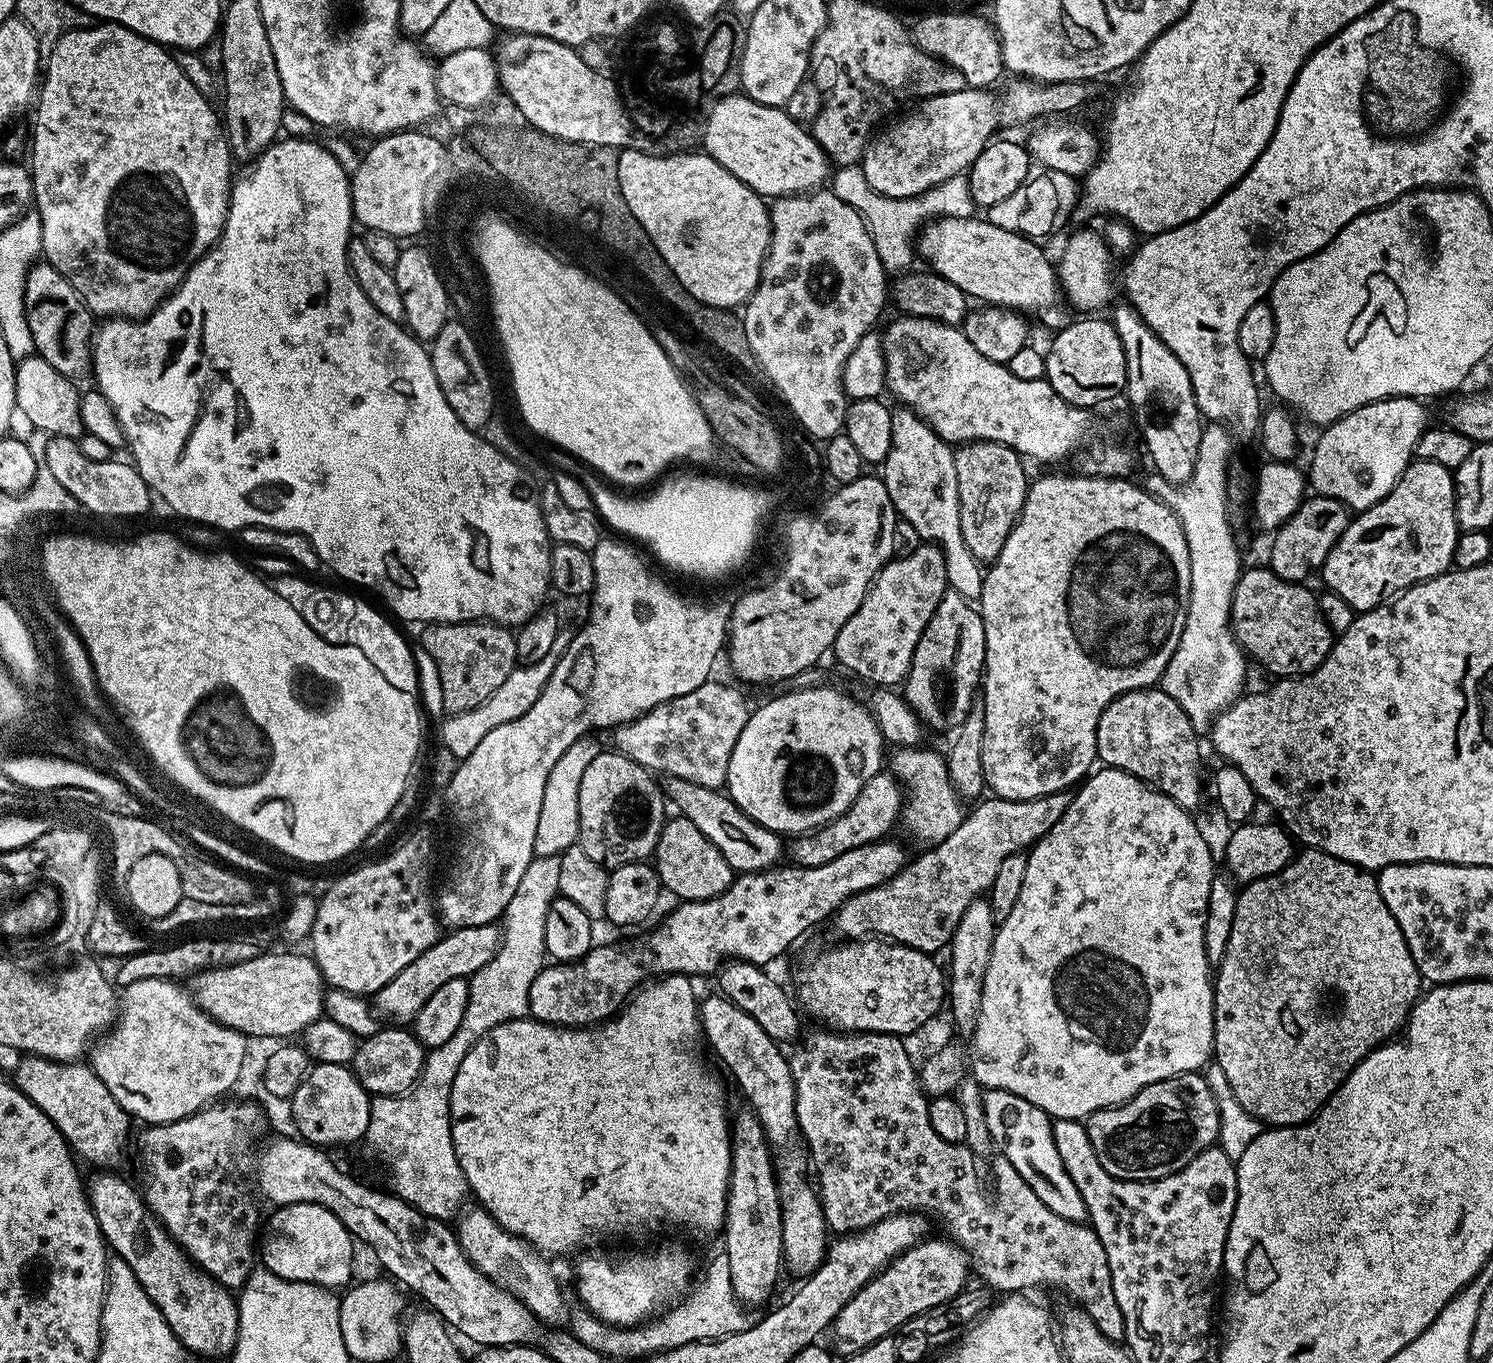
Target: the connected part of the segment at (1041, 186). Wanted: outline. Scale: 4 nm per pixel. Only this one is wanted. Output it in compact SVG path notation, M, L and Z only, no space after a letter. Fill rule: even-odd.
M1033 163L1022 186L1018 186L1018 190L1014 190L1006 202L998 202L990 209L990 219L993 224L1002 226L1002 230L1044 242L1047 236L1054 235L1067 222L1068 215L1076 208L1076 200L1078 204L1077 177Z

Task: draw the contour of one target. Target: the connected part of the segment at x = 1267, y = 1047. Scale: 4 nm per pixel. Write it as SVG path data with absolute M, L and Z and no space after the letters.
M1308 848L1304 853L1301 851L1282 871L1264 876L1239 889L1234 926L1230 926L1230 942L1226 942L1226 954L1214 972L1214 1062L1222 1066L1222 1071L1230 1082L1230 1090L1234 1090L1234 1098L1238 1098L1238 1102L1242 1102L1242 1106L1246 1106L1246 1110L1250 1110L1250 1114L1254 1114L1265 1125L1291 1126L1305 1123L1328 1103L1332 1093L1372 1049L1379 1048L1389 1037L1403 1029L1412 1007L1422 995L1420 984L1422 985L1422 977L1410 946L1394 914L1390 914L1390 906L1386 906L1382 898L1377 877L1357 864L1334 858L1318 848Z

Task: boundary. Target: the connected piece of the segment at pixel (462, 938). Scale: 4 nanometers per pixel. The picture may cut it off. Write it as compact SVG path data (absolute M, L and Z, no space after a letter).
M496 924L457 928L441 935L440 939L434 942L434 946L430 946L430 950L414 958L414 962L410 962L410 966L406 966L402 974L394 974L394 978L390 978L390 982L386 982L382 990L375 992L375 1011L383 1019L385 1016L388 1019L385 1021L388 1022L415 1021L418 1010L426 1006L434 990L438 990L446 982L471 978L478 970L482 970L482 966L486 966L486 962L490 962L490 958L496 956L500 948L501 935L501 929Z

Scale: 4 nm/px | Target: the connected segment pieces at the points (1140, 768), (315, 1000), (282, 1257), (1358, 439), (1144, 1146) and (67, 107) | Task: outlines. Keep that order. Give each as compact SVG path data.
M1160 687L1135 688L1110 702L1095 728L1101 765L1137 776L1166 794L1178 806L1196 810L1200 804L1200 744L1189 716Z
M261 951L246 962L198 972L191 984L197 1007L246 1037L272 1035L286 1038L295 1032L296 1035L303 1033L306 1026L321 1019L324 1010L324 977L308 954Z
M310 1202L281 1204L262 1228L258 1256L263 1267L278 1278L294 1282L310 1282L323 1288L343 1289L353 1283L352 1244L354 1237L348 1227L326 1206Z
M1390 396L1327 425L1316 440L1312 465L1306 468L1311 491L1342 502L1356 514L1382 502L1412 463L1418 438L1430 427L1428 412L1420 404L1423 403L1419 399L1410 396Z
M1187 1072L1169 1080L1154 1082L1125 1104L1103 1108L1087 1117L1086 1127L1090 1134L1090 1146L1094 1146L1094 1154L1098 1154L1098 1162L1102 1162L1106 1174L1119 1180L1166 1178L1185 1168L1197 1154L1213 1147L1220 1138L1218 1102L1214 1102L1214 1094L1200 1072Z
M100 22L90 28L75 28L62 34L51 52L47 53L38 99L34 104L36 121L32 124L32 140L30 136L32 195L35 211L40 213L42 222L40 251L46 263L54 266L54 270L58 270L58 274L62 274L64 280L74 286L93 317L143 320L179 288L184 275L219 241L228 217L228 201L232 199L234 157L221 117L217 109L216 112L212 109L212 103L209 97L200 93L194 82L190 82L169 49L139 36L134 30L123 28L121 24Z

